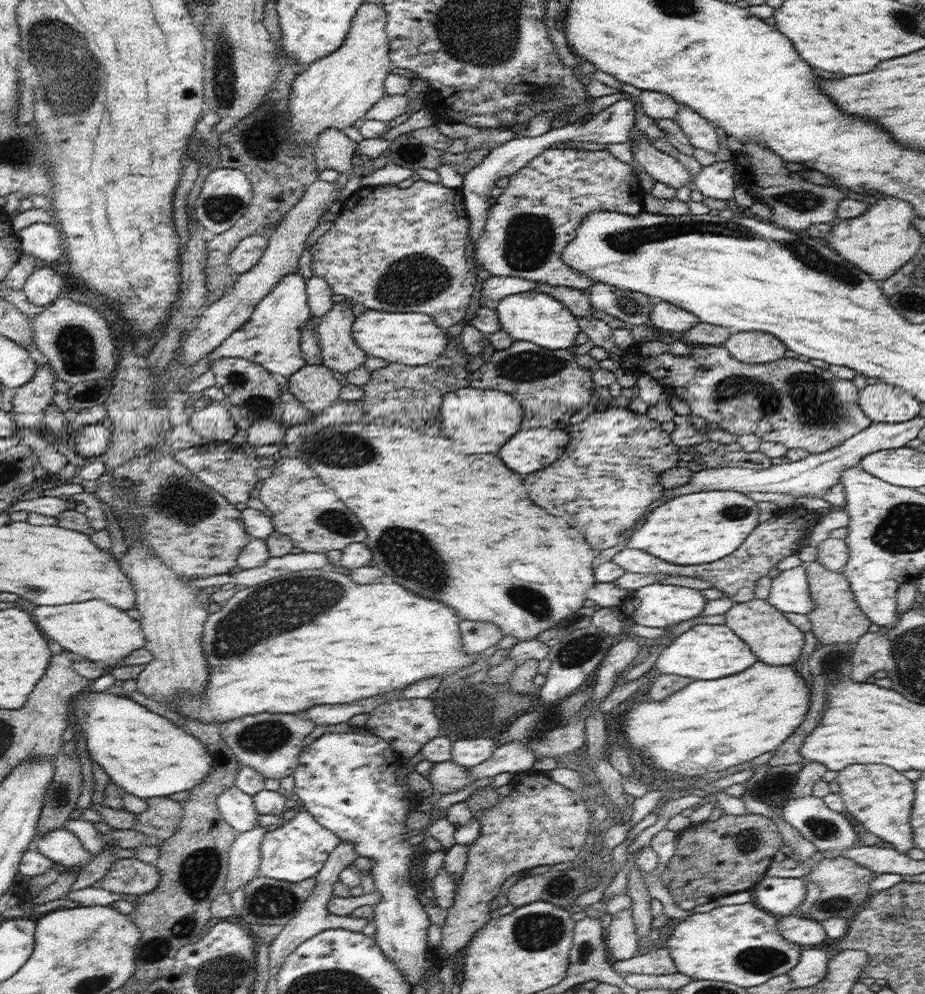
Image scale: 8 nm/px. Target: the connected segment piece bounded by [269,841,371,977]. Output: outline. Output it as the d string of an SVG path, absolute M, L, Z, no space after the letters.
M341 841L340 844L329 854L329 859L324 863L324 866L316 875L316 889L312 891L312 895L306 899L306 903L302 905L302 909L296 914L295 918L288 921L283 929L278 934L278 937L269 946L269 976L277 976L280 972L281 966L285 963L285 959L290 956L290 954L304 943L306 940L313 938L314 936L324 932L324 930L329 928L344 928L346 930L361 932L363 927L365 927L370 920L353 918L352 914L347 916L337 916L332 915L327 910L328 902L331 900L334 892L334 884L338 882L339 875L342 873L348 865L353 864L356 860L358 854L352 843L346 843Z

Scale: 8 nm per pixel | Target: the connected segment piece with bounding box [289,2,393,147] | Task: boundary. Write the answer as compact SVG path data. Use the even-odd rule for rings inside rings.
M363 2L352 19L350 30L341 48L332 52L324 59L309 64L294 79L289 100L289 141L295 147L301 147L310 142L315 144L317 136L325 128L346 130L349 126L358 125L363 116L387 94L384 81L393 68L388 58L388 35L385 31L387 12L383 5Z

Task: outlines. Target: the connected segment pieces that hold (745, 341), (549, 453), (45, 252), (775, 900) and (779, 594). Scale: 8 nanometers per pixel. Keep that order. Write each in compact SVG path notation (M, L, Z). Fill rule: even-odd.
M732 331L723 345L736 360L748 364L769 363L786 354L782 341L776 340L776 336L768 336L768 332Z
M546 427L520 430L516 436L512 436L512 440L504 444L498 456L514 472L530 474L557 460L567 449L569 439L568 432L564 430L550 430Z
M33 222L17 233L21 252L35 256L39 265L49 265L65 254L60 244L64 242L58 226L43 222Z
M763 877L752 889L756 894L758 907L774 916L792 915L792 910L806 901L806 886L801 878Z
M807 565L781 571L773 578L767 601L782 612L807 615L814 608L809 591Z

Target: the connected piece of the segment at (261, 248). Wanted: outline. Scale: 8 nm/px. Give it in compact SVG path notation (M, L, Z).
M252 234L243 238L227 258L227 266L237 276L248 272L263 255L268 244L264 235Z

